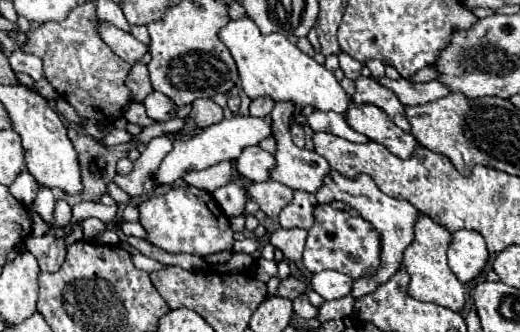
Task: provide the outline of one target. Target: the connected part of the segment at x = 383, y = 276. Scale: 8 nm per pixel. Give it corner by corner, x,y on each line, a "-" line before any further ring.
330,170
330,174
324,178
320,190
316,192
316,200
318,204
330,204
334,200
346,202
348,206
352,206
354,210
358,210
358,214
368,220
382,238
382,266
378,268
376,276
372,278
360,278
352,284
352,296
354,298
362,298
364,294
374,292
374,288
382,282
386,282
390,276
394,276
400,266
402,266
402,254
406,250
406,246
414,240
414,222
420,216
420,212
408,202
408,200
396,200
386,196
384,192
378,190
378,186
374,184
374,180
368,174
358,174
356,178
346,178
334,170

